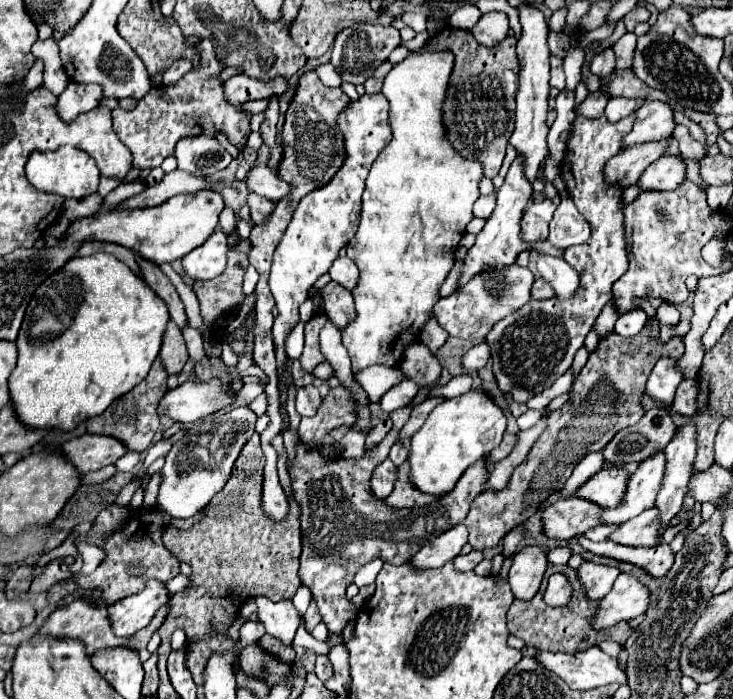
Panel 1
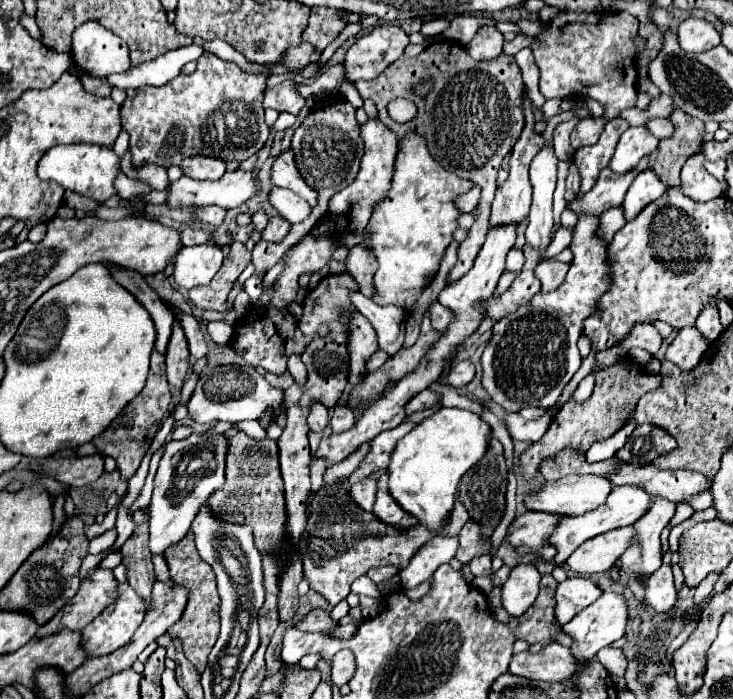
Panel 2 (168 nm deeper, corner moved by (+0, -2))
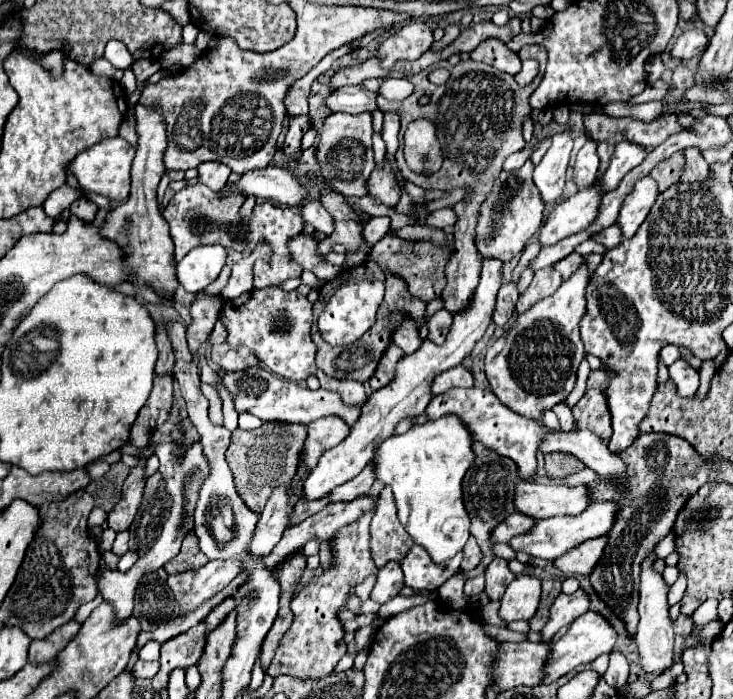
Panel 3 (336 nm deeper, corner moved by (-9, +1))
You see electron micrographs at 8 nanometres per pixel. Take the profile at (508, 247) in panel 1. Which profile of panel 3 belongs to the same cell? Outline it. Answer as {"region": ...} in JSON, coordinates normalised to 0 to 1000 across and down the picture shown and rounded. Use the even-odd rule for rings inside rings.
{"region":[[[664,369],[659,375],[656,403],[653,403],[653,409],[651,409],[651,415],[643,426],[643,435],[640,435],[637,443],[618,452],[618,466],[610,478],[607,492],[593,495],[591,489],[580,486],[577,495],[566,506],[553,509],[544,518],[536,546],[503,567],[503,572],[495,584],[495,592],[487,601],[487,607],[479,612],[479,621],[473,624],[473,629],[468,629],[457,641],[449,641],[446,647],[441,647],[435,664],[430,667],[430,672],[424,675],[424,681],[419,684],[419,690],[413,695],[413,712],[416,715],[435,715],[435,712],[446,710],[454,698],[482,687],[503,664],[506,649],[512,647],[512,638],[520,629],[536,624],[536,615],[539,615],[544,601],[577,592],[577,587],[583,584],[583,578],[588,572],[591,541],[596,535],[618,526],[618,524],[626,524],[632,518],[632,512],[645,504],[645,498],[656,486],[662,469],[670,464],[673,443],[675,443],[675,426],[678,426],[678,418],[681,418],[681,409],[683,409],[683,383],[686,383],[683,372],[673,372],[673,369],[667,372]]]}

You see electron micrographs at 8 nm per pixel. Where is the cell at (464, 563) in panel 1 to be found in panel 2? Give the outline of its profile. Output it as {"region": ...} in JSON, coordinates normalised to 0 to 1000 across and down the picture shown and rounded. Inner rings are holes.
{"region":[[[655,794],[655,797],[647,797],[638,811],[641,811],[641,820],[649,825],[649,823],[668,823],[671,820],[671,808],[668,808],[668,800],[671,794]]]}

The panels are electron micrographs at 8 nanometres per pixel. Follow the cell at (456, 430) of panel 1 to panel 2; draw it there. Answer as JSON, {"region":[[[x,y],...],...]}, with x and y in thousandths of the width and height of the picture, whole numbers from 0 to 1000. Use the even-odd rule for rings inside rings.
{"region":[[[600,582],[543,631],[529,665],[535,711],[551,731],[568,737],[573,748],[598,760],[617,731],[622,694],[630,680],[663,651],[668,619],[671,611],[649,591]]]}

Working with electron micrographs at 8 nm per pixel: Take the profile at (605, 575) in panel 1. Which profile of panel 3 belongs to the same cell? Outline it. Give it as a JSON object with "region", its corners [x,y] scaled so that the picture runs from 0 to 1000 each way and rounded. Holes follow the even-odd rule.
{"region":[[[787,844],[784,850],[763,850],[749,870],[749,890],[738,901],[738,918],[749,921],[763,898],[776,896],[784,884],[798,878],[804,870],[804,856],[795,844]]]}

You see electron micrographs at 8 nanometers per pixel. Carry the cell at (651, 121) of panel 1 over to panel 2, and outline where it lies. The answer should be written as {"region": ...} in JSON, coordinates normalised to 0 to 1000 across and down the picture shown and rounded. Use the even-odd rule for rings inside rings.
{"region":[[[881,179],[873,182],[859,182],[857,187],[849,190],[840,219],[832,230],[832,242],[840,247],[854,247],[870,236],[870,230],[881,222],[887,222],[898,210],[898,199],[887,193]]]}

